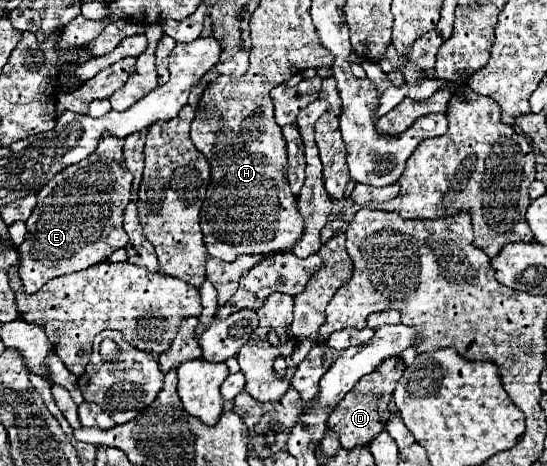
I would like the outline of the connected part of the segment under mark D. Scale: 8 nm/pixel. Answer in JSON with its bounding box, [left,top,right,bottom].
[327,356,405,450]

